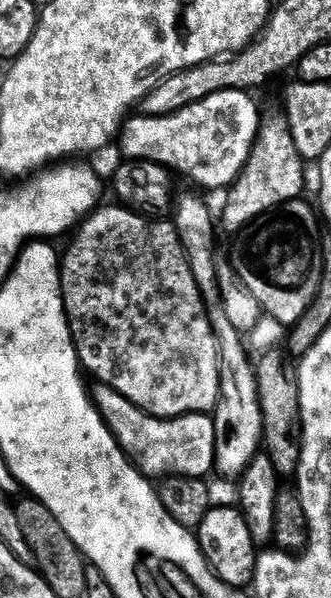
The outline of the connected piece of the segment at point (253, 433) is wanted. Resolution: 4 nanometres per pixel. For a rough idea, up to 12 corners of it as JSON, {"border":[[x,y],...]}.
{"border":[[239,335],[222,336],[215,467],[239,477],[260,454],[263,414]]}

